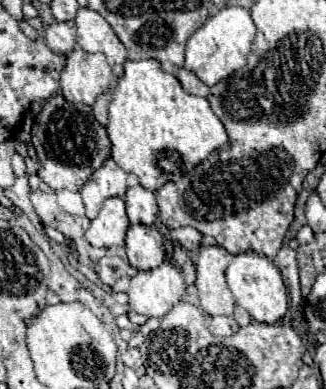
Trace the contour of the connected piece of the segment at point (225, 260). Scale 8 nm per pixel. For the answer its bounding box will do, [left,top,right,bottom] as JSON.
[195,244,235,316]

